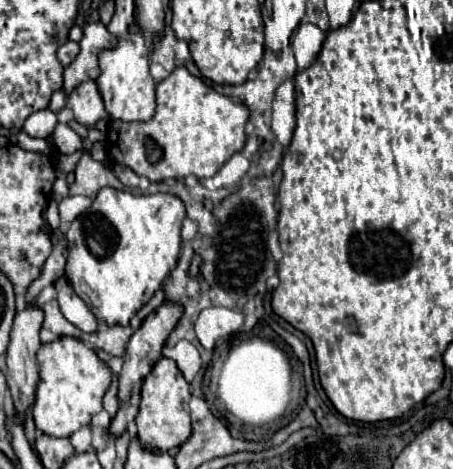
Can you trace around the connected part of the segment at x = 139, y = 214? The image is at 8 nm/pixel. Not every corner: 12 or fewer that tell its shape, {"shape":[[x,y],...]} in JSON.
{"shape":[[101,188],[65,276],[127,326],[177,266],[185,204]]}

